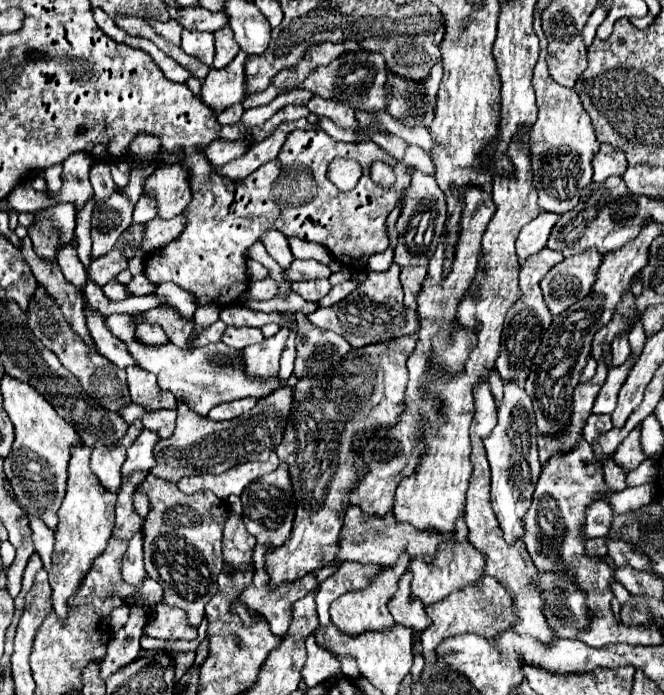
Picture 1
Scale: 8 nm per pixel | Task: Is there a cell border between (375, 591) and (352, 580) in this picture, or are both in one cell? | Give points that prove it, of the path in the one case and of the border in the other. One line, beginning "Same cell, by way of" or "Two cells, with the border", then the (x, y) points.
Two cells, with the border (332, 621), (330, 616), (332, 602), (346, 592), (365, 588), (382, 570), (385, 570), (385, 567)

